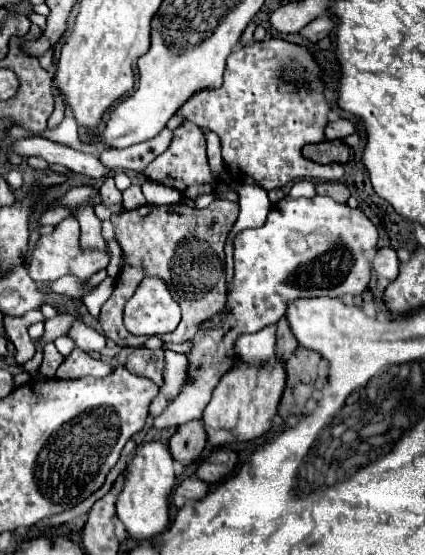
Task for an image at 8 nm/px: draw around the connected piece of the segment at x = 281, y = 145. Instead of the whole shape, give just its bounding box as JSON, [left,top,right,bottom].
[177,38,343,190]

